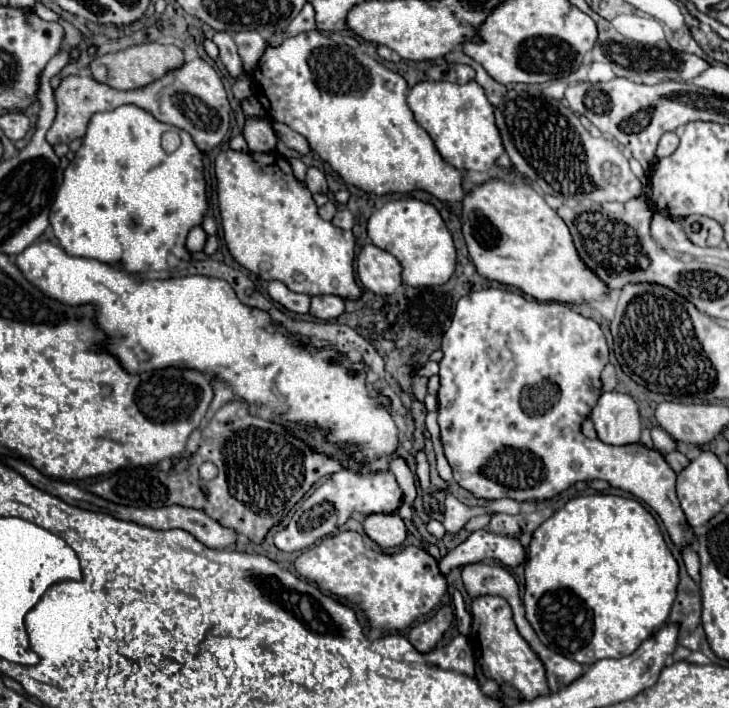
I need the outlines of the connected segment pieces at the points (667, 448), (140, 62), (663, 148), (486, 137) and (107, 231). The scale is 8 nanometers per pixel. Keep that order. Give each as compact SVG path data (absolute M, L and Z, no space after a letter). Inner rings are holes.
M655 426L651 430L651 436L653 436L653 446L661 452L661 454L667 454L667 452L673 452L677 448L677 442L659 426Z
M151 42L151 44L137 44L137 46L129 46L127 50L119 50L119 52L113 52L113 54L99 56L91 62L91 72L93 72L93 78L97 82L103 82L111 88L135 90L135 88L143 88L143 86L163 78L169 70L181 68L183 62L185 60L183 60L183 50L181 48L177 48L173 44Z
M675 132L663 134L663 138L659 140L659 146L657 146L657 158L671 156L677 150L677 144L679 144L679 138L677 138Z
M417 82L407 94L407 104L415 116L415 122L433 138L441 158L457 170L489 172L505 152L495 126L493 106L477 82Z
M119 106L111 112L95 112L91 116L83 144L65 170L65 180L57 192L49 220L61 248L71 256L105 260L109 264L121 260L127 272L145 274L149 270L167 270L169 256L189 260L185 238L193 226L201 224L205 212L203 162L193 138L185 130L155 120L137 106ZM163 132L179 132L181 136L181 146L171 154L161 148Z

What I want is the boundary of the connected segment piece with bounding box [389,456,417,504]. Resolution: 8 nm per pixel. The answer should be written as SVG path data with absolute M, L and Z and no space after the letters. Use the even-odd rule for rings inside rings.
M395 456L395 458L391 460L391 464L389 464L389 470L393 472L399 488L403 490L403 496L405 496L403 500L411 504L411 502L415 500L415 488L417 488L417 486L415 486L415 476L413 476L413 472L409 470L407 462L405 462L403 458Z

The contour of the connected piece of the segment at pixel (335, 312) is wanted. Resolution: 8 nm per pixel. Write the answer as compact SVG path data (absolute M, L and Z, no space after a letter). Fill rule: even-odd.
M323 294L311 298L311 314L319 320L335 320L345 310L345 300L335 294Z

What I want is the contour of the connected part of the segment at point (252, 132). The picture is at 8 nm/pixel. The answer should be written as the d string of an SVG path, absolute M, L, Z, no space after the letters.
M247 118L243 126L243 136L251 152L273 152L277 136L273 132L271 120L267 118Z

